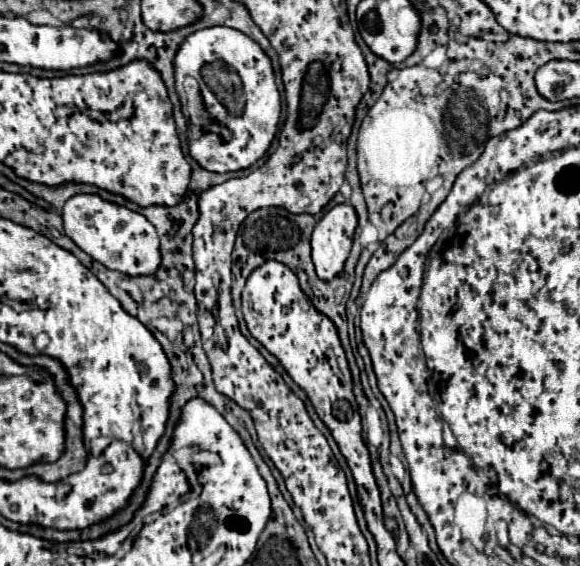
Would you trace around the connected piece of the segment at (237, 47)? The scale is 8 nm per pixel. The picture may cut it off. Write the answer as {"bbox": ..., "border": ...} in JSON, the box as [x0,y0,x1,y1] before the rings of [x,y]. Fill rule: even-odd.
{"bbox":[174,27,282,173],"border":[[[230,27],[200,29],[200,31],[188,35],[188,39],[184,39],[184,43],[180,45],[180,51],[176,53],[176,63],[174,63],[174,75],[176,75],[176,91],[178,91],[178,97],[182,103],[182,113],[186,117],[188,117],[188,99],[186,99],[184,79],[190,75],[198,81],[198,85],[202,89],[204,105],[208,107],[212,119],[232,131],[230,141],[224,141],[220,133],[212,133],[212,131],[204,131],[198,139],[190,139],[190,155],[200,163],[200,167],[204,167],[206,171],[214,171],[214,173],[240,171],[240,169],[246,169],[252,163],[256,163],[268,151],[268,147],[278,131],[282,107],[280,107],[280,93],[278,93],[276,81],[274,81],[272,63],[256,41],[248,39],[248,35],[244,35],[236,29],[230,29]],[[218,61],[232,67],[240,77],[240,83],[242,83],[240,91],[228,89],[228,93],[232,93],[232,95],[226,95],[226,99],[238,97],[240,99],[238,103],[220,101],[212,93],[212,89],[204,83],[204,69]]]}

